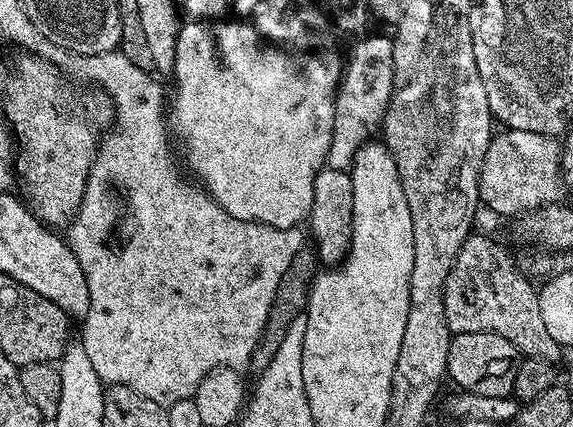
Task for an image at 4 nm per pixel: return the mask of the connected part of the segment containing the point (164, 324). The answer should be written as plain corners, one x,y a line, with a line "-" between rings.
120,50
108,51
105,55
79,55
72,60
73,71
81,79
90,79
90,84
96,85
113,99
115,108
115,126
108,136
109,143
102,142
101,156
92,160
92,168
98,180
108,178
119,179
120,183
128,187
130,201
115,203
115,205
98,206
95,210
83,209
83,203
79,205
77,214
67,224
67,242
71,253
83,265
83,273
87,277
87,289
91,293
91,305
87,309
83,320
79,341
87,349
87,357
91,357
91,365
95,365
95,373
99,373
101,382
106,385
129,387
137,391
143,397
151,401
168,405
180,399
192,399
197,387
203,381
207,373
214,371
216,367
244,368
257,342
261,340
263,329
269,320
269,311
275,301
275,293
279,289
279,281
283,273
287,273
287,265
302,250
300,230
297,227
264,227
262,223
244,223
235,217
231,217
219,206
212,195
206,193
200,186
185,187
183,180
177,176
173,168
173,155
169,152
170,128
167,126
167,95
161,92
161,87
152,78
150,72
139,69

